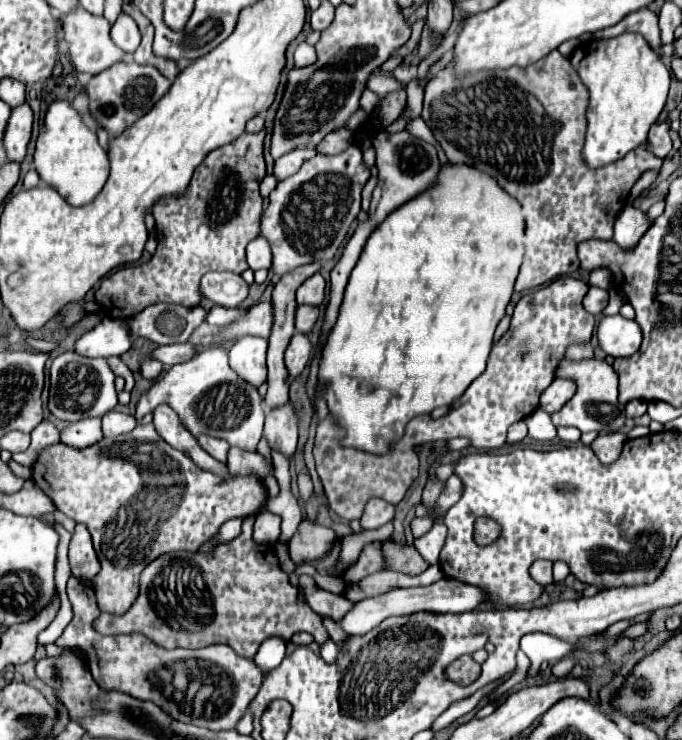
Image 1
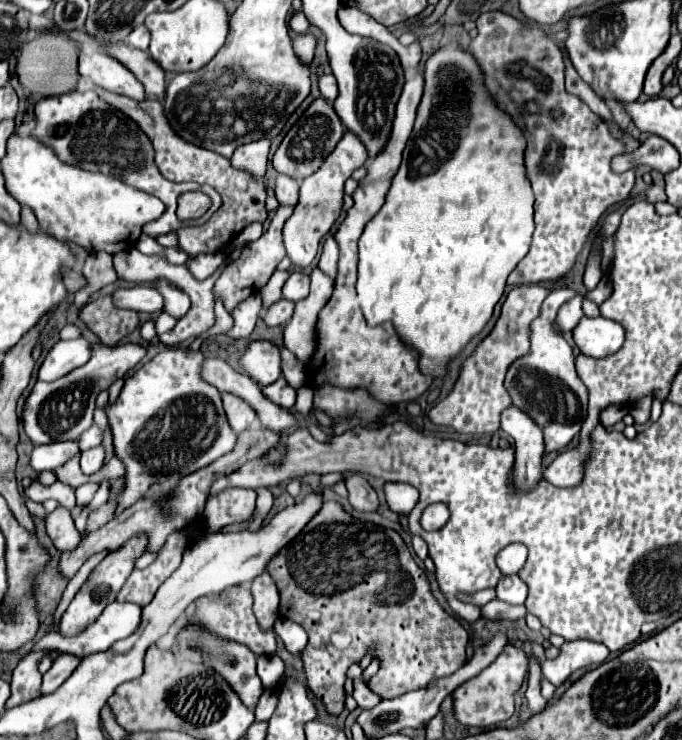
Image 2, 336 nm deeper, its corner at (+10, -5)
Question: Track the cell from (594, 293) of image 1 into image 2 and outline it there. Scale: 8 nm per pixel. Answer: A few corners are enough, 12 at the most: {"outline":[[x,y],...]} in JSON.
{"outline":[[584,296],[560,306],[556,324],[572,332],[584,316]]}

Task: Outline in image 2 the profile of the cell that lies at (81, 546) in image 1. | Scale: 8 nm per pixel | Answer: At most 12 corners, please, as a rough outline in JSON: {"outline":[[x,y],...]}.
{"outline":[[70,510],[48,514],[46,532],[60,552],[82,540]]}

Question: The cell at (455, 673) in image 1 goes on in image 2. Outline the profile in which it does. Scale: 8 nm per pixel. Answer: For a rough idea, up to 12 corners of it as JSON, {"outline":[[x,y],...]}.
{"outline":[[324,502],[272,558],[306,684],[348,666],[396,698],[452,676],[468,632],[400,534]]}

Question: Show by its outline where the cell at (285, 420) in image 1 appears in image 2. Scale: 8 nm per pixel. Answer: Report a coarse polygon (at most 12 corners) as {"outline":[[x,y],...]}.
{"outline":[[284,378],[262,386],[268,400],[292,408],[296,390]]}

